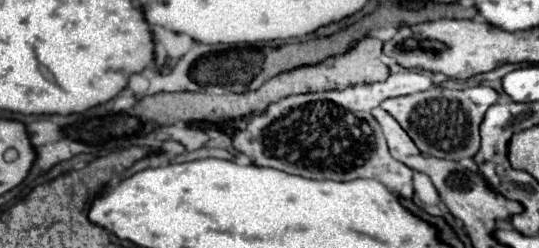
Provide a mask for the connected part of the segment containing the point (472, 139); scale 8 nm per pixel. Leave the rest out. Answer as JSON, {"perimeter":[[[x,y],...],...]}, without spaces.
{"perimeter":[[[486,85],[468,87],[462,91],[432,87],[424,93],[386,99],[380,107],[386,109],[402,125],[402,129],[412,137],[420,151],[432,157],[460,161],[466,157],[474,157],[480,151],[480,125],[484,121],[486,111],[496,101],[498,91]]]}

